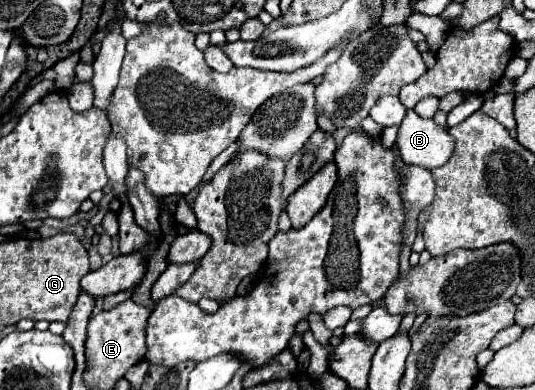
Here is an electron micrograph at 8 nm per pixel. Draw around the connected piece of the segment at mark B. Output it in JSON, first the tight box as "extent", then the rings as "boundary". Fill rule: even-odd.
{"extent":[397,110,455,170],"boundary":[[[407,110],[407,116],[399,126],[397,146],[405,164],[433,170],[451,158],[455,140],[447,126],[439,126],[435,120],[421,118],[413,110]]]}

